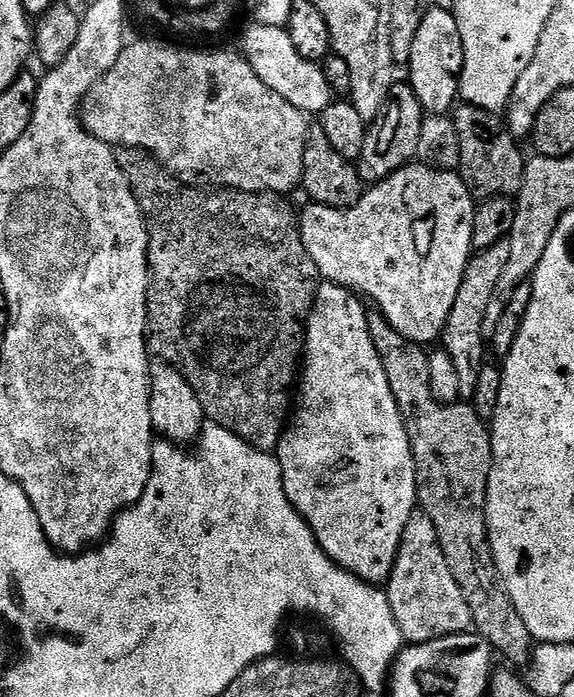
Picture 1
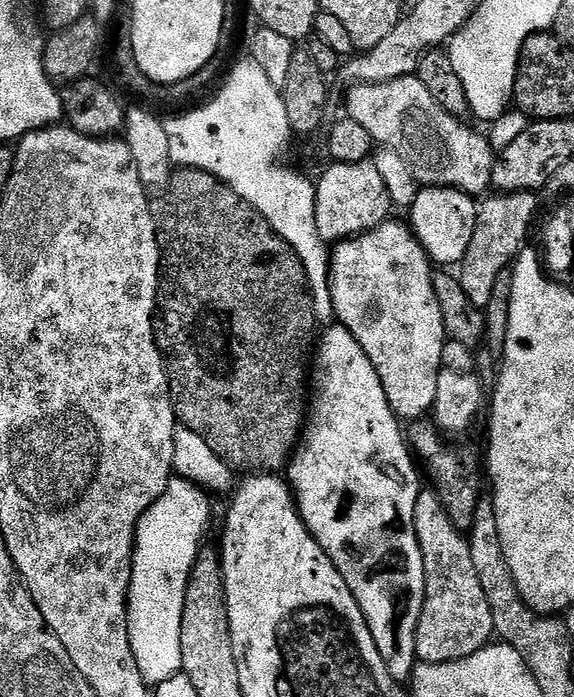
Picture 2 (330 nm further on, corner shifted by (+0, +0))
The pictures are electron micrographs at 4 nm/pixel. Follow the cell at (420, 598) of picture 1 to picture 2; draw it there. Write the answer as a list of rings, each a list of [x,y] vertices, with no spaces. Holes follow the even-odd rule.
[[[432,490],[421,491],[418,502],[414,502],[412,531],[418,538],[420,559],[426,574],[424,603],[420,606],[420,621],[414,637],[415,659],[422,664],[441,664],[470,658],[470,654],[488,647],[496,630],[490,602],[486,602],[486,590],[482,590],[482,582],[478,582],[478,570],[474,570],[474,558],[470,558],[470,543],[465,533],[454,526],[450,514],[446,514],[442,506],[440,497]]]

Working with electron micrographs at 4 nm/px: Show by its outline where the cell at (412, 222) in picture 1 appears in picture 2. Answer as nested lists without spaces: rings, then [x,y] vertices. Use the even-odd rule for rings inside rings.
[[[385,222],[361,236],[341,240],[331,249],[328,285],[332,311],[345,330],[354,334],[364,356],[370,358],[378,374],[380,388],[386,390],[388,407],[401,421],[415,422],[435,409],[438,378],[442,371],[442,348],[446,341],[442,310],[434,294],[434,265],[407,223]]]

